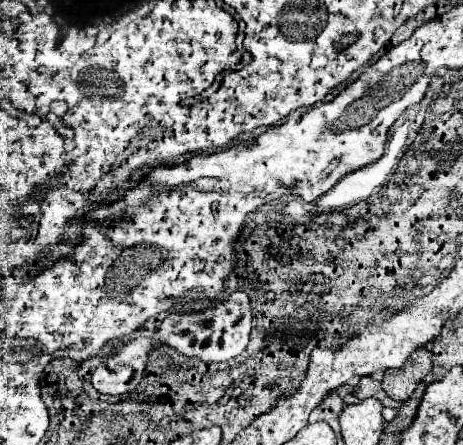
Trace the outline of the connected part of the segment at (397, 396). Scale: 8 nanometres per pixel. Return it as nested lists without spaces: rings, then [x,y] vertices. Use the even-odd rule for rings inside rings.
[[[416,350],[412,358],[400,370],[386,370],[382,378],[382,388],[392,400],[406,402],[418,388],[422,378],[432,370],[434,354],[430,350]]]

